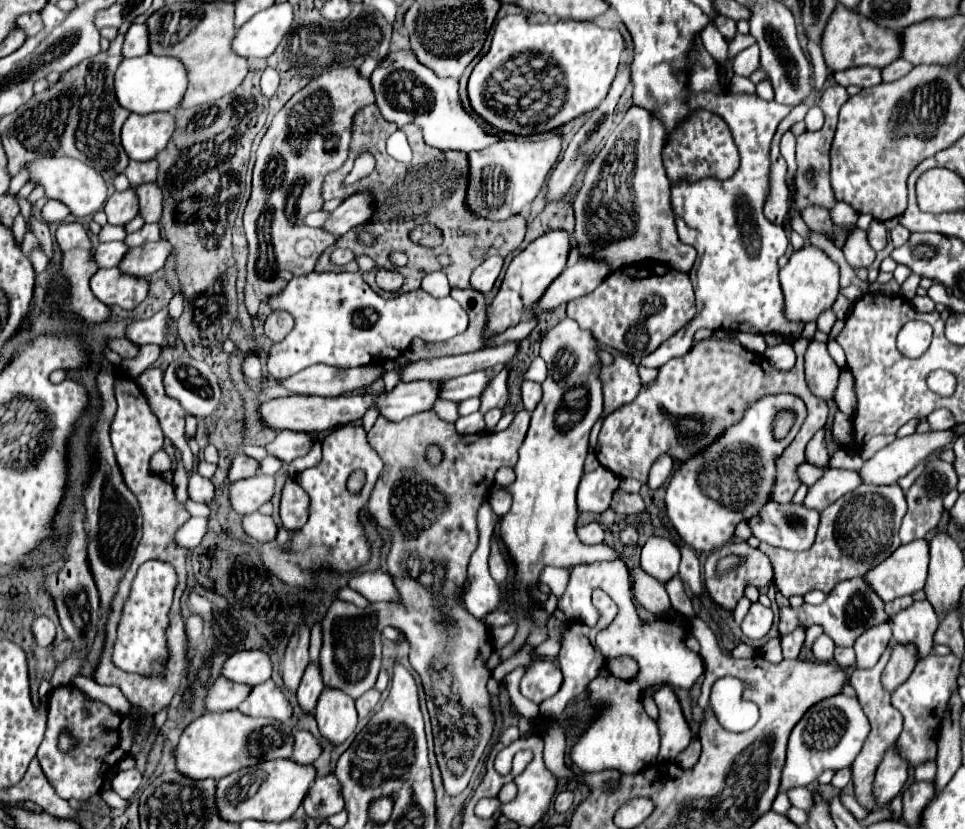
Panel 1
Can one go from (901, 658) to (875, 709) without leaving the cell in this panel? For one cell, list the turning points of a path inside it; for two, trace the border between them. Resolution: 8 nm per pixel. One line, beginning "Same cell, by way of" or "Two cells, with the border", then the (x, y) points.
Two cells, with the border (891, 695), (883, 688), (883, 685), (881, 684), (881, 676), (883, 670), (885, 669), (885, 666), (888, 664), (888, 661), (890, 660), (894, 643)

